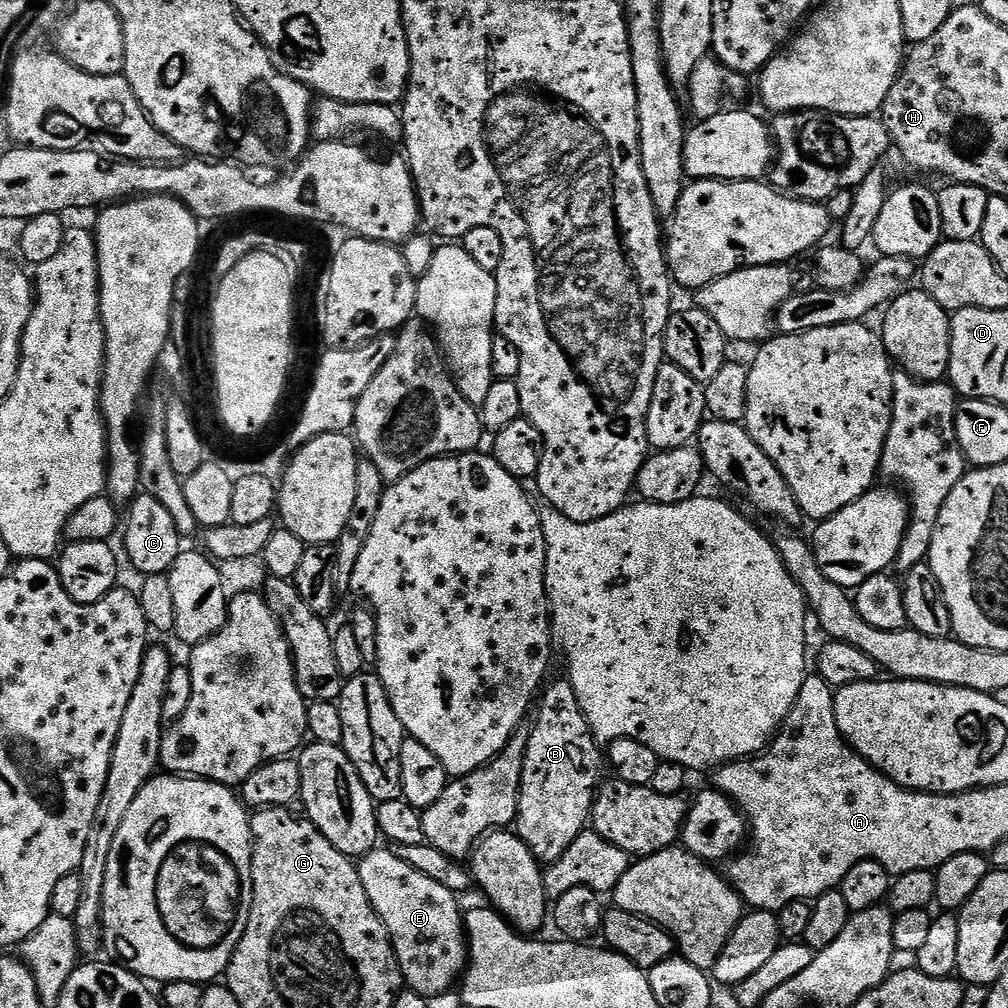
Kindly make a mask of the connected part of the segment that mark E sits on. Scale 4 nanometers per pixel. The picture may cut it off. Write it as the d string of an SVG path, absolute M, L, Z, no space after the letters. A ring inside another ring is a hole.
M373 850L359 861L358 867L362 886L366 886L366 894L380 916L380 921L386 926L388 936L392 939L392 949L396 951L398 966L404 975L405 985L420 996L431 997L447 993L452 983L455 985L461 979L468 962L468 946L466 929L462 919L462 908L456 901L456 896L444 884L439 884L432 876L419 872L412 864L399 860L397 853Z

